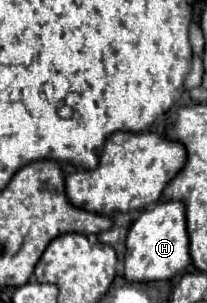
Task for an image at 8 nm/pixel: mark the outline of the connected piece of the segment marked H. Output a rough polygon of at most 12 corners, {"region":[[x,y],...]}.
{"region":[[158,201],[126,241],[128,281],[172,279],[190,263],[186,205]]}

